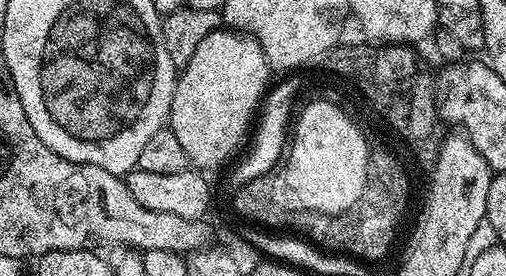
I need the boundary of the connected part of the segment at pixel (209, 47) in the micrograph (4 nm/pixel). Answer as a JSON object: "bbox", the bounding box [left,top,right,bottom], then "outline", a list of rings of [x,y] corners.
{"bbox":[168,30,272,169],"outline":[[[215,30],[196,46],[196,54],[188,58],[174,85],[174,97],[170,103],[168,126],[176,134],[180,146],[184,146],[187,161],[195,169],[218,168],[242,143],[247,143],[246,131],[251,131],[256,113],[268,92],[266,83],[270,80],[272,69],[264,50],[253,36],[237,30]]]}

